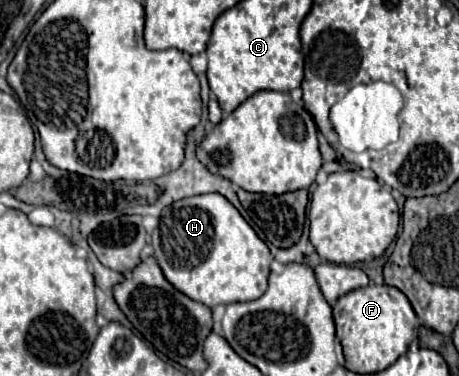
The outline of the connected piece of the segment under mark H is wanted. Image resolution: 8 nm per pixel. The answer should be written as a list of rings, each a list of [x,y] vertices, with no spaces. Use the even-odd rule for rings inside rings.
[[[208,193],[208,195],[196,195],[186,197],[162,211],[160,225],[152,233],[152,245],[154,245],[154,257],[164,273],[164,277],[186,297],[200,301],[208,307],[214,305],[228,305],[236,301],[254,301],[262,297],[262,293],[268,287],[268,273],[272,263],[272,253],[266,247],[266,243],[256,235],[256,231],[244,221],[244,217],[238,213],[238,209],[222,195]]]

